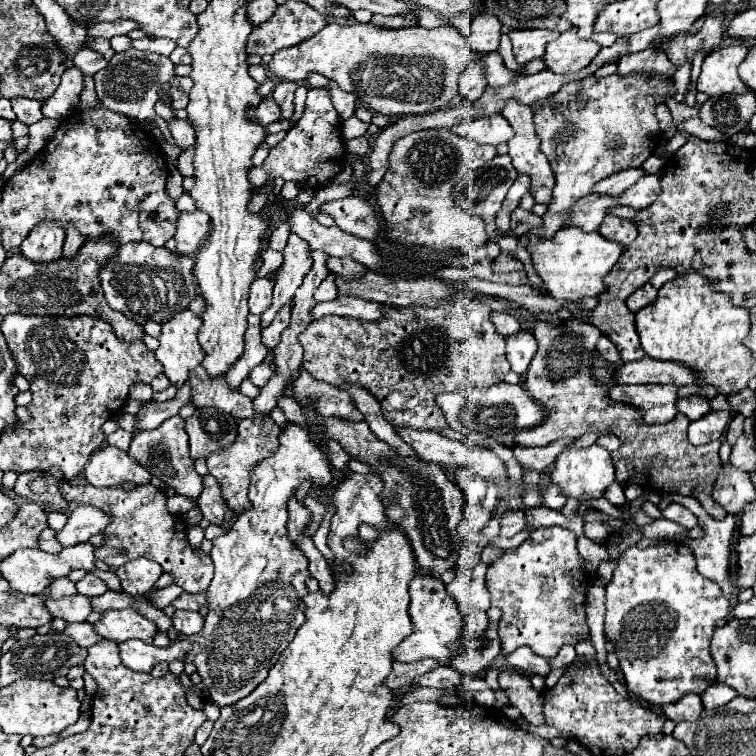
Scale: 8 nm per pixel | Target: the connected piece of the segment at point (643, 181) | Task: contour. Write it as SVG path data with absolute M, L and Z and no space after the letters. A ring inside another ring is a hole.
M645 174L635 182L635 186L627 188L621 196L617 196L617 204L631 206L635 210L641 210L649 204L653 204L659 196L659 176L657 174Z

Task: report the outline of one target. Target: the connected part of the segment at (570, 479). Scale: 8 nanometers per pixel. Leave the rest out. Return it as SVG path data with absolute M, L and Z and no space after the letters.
M597 444L583 450L565 450L555 460L555 470L551 472L551 480L555 486L559 486L559 490L563 490L563 494L567 494L567 498L589 502L601 498L607 486L615 482L615 466L611 462L611 454Z

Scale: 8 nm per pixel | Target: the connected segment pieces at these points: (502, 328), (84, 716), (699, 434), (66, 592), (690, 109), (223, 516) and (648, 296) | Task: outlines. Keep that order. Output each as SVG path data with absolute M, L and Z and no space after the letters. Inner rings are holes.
M491 312L491 322L495 322L495 330L499 330L499 334L505 338L519 332L517 318L507 312Z
M90 712L82 713L78 719L78 721L67 727L63 732L60 734L60 739L69 737L71 735L84 732L90 726Z
M721 410L721 412L709 412L703 418L695 420L689 424L689 442L695 446L719 440L731 420L731 412L729 410Z
M59 578L59 580L51 582L51 586L49 586L49 598L53 598L53 600L63 598L63 596L73 596L73 594L77 594L77 590L69 578Z
M672 98L666 101L666 105L669 106L669 110L671 110L671 116L673 116L673 124L675 124L675 126L679 126L681 122L685 122L685 120L697 116L702 106L699 104L687 106L685 102L675 102ZM681 104L683 104L683 106L681 106Z
M211 474L203 476L203 492L199 494L197 506L203 512L203 518L207 518L211 524L219 524L219 526L233 524L235 514L223 502L223 498L219 494L219 486L217 486L215 478L211 478Z
M647 282L627 298L627 308L631 312L637 312L637 310L649 306L651 302L655 302L655 298L657 298L657 290Z

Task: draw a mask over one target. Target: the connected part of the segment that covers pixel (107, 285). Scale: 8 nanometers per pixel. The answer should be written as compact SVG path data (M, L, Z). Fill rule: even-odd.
M129 242L119 246L99 270L99 280L103 296L113 310L119 310L137 324L145 324L147 320L163 322L179 310L185 310L197 296L193 266L191 256L175 256L167 248L155 248L149 242Z

